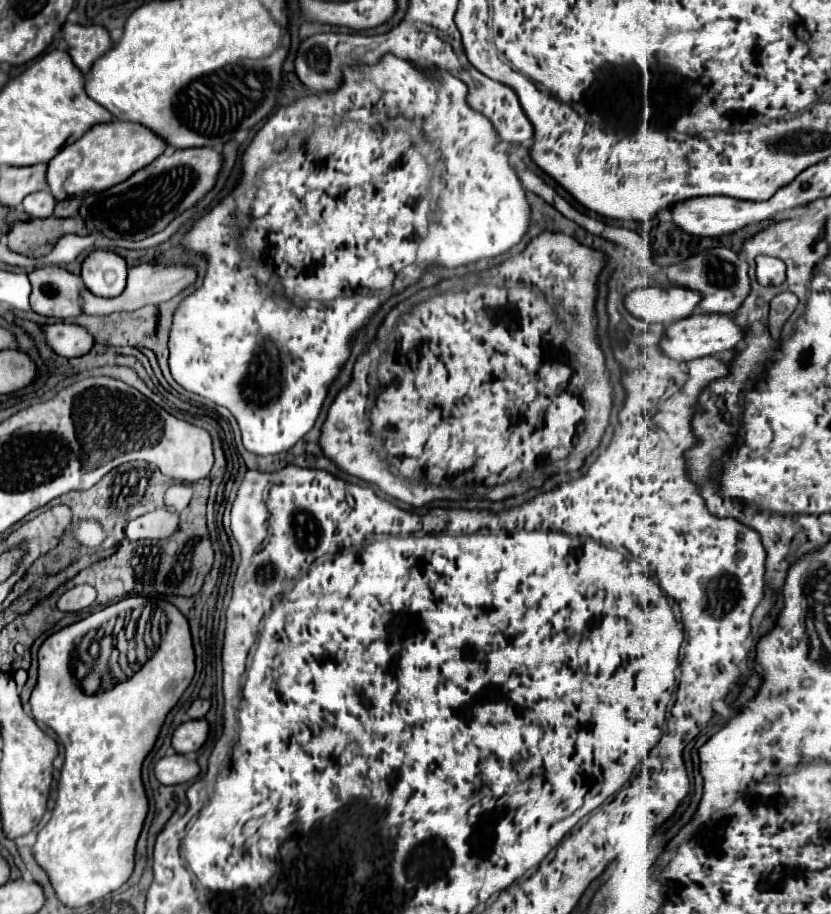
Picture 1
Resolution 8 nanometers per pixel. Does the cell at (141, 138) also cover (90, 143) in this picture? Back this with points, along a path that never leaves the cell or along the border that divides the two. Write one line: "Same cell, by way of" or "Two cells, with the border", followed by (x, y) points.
Same cell, by way of (116, 142)

